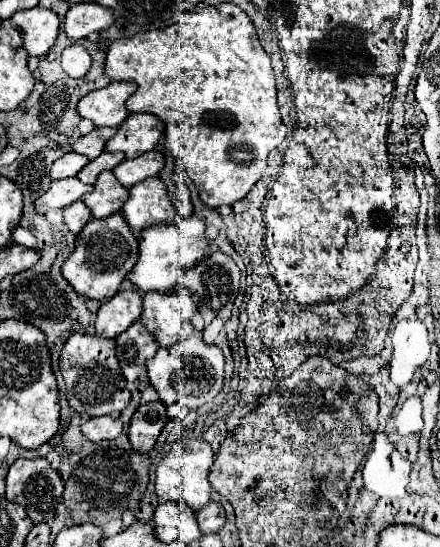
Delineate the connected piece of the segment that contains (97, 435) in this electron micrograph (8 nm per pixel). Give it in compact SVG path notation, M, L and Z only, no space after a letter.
M99 416L99 418L89 418L87 422L83 422L81 430L91 442L99 442L99 440L117 438L121 434L121 430L123 430L123 424L121 424L119 418Z

